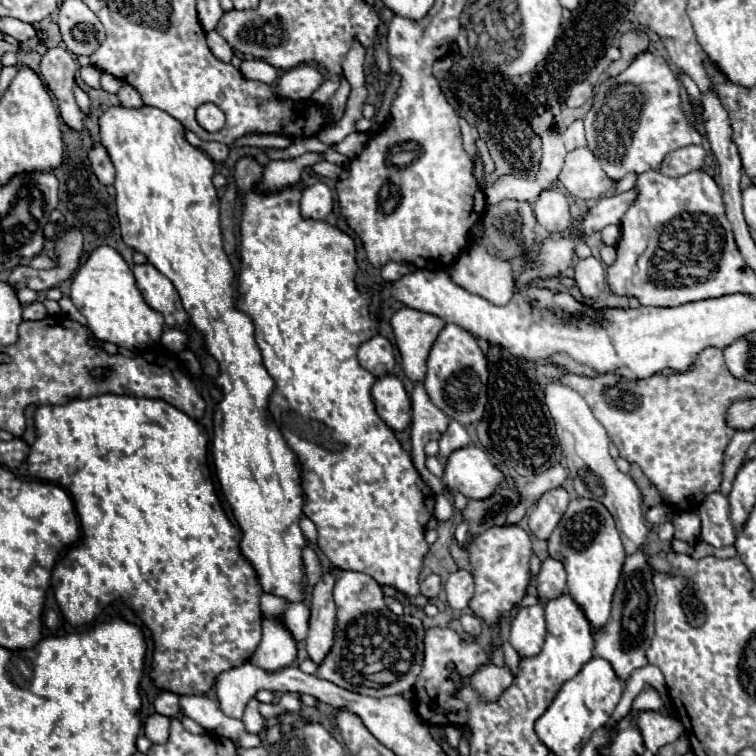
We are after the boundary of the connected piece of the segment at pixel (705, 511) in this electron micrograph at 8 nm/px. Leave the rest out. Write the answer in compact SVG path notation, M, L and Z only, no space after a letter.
M720 491L710 493L700 505L702 533L700 539L712 547L734 545L736 531L728 517L728 497Z

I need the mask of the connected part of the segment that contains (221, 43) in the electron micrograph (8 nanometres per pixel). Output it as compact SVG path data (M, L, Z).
M208 31L206 33L206 43L208 43L208 47L210 47L210 51L214 53L214 57L216 59L222 59L222 61L230 61L232 59L232 47L216 33L216 31Z

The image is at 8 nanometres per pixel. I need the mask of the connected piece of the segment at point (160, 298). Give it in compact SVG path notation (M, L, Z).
M144 263L134 267L134 277L144 301L158 313L164 315L168 327L182 325L188 321L188 315L180 303L180 297L170 283L154 265Z

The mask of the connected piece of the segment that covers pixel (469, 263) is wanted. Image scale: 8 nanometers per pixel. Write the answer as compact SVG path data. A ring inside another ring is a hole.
M476 243L472 247L468 247L466 251L462 251L462 255L458 257L458 261L454 263L454 271L450 275L450 279L464 287L470 293L476 293L484 299L488 299L494 305L506 305L512 295L514 295L514 271L512 265L502 259L500 255L492 255L484 243Z

